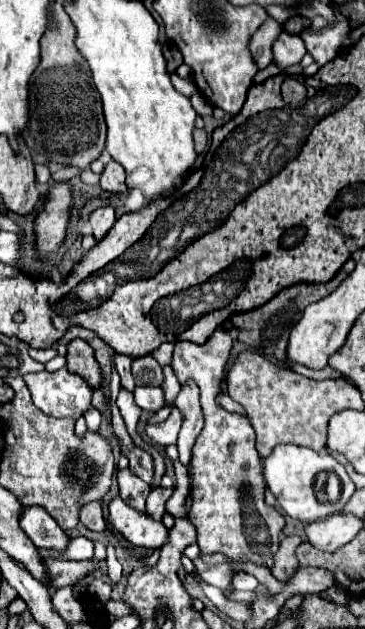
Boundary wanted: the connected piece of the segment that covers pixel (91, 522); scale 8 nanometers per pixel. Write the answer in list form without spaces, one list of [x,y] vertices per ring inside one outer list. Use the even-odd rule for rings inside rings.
[[[92,501],[90,505],[84,505],[84,507],[82,507],[80,521],[82,521],[90,531],[104,531],[104,529],[106,529],[102,505],[100,505],[98,501],[96,501],[96,503]]]

